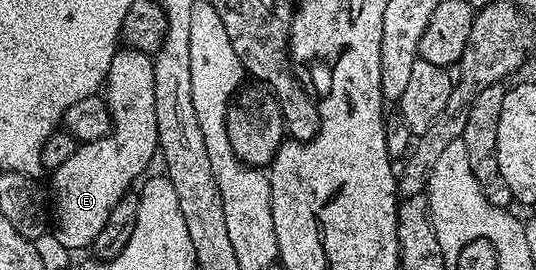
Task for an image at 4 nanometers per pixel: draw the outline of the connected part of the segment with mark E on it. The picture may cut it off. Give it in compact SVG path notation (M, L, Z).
M127 47L117 48L111 57L112 62L109 65L107 62L106 65L106 89L108 85L106 100L112 116L111 134L97 141L85 141L77 144L74 155L70 155L70 159L66 159L66 163L62 163L62 167L58 167L51 174L52 189L56 192L56 201L54 197L54 234L58 242L62 243L62 247L71 251L87 250L92 241L98 239L98 231L102 231L106 219L110 219L110 211L114 211L118 199L125 197L133 186L149 172L149 170L147 171L148 164L151 163L152 156L154 158L157 156L160 144L158 119L154 115L154 63L152 57L147 53Z

